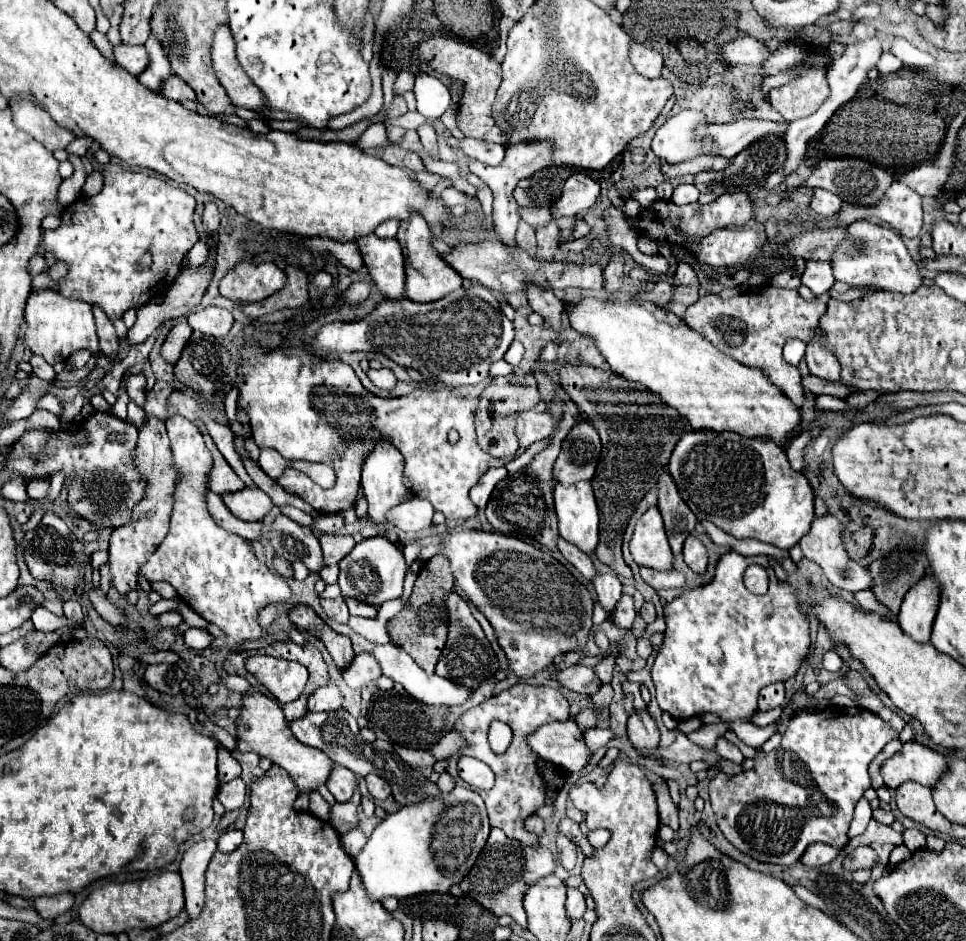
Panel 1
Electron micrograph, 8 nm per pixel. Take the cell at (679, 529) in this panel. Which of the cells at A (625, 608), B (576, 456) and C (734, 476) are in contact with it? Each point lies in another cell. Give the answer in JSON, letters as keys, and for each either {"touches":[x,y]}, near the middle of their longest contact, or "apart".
{"A":"apart","B":"apart","C":{"touches":[680,493]}}

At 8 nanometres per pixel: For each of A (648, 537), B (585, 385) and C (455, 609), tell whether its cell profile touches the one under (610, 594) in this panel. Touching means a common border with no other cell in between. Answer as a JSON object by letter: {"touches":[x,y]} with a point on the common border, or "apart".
{"A":"apart","B":{"touches":[617,575]},"C":"apart"}

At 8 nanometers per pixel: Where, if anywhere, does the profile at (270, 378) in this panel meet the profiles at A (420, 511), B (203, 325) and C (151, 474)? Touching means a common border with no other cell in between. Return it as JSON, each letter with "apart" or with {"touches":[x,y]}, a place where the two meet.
{"A":{"touches":[426,500]},"B":"apart","C":"apart"}

